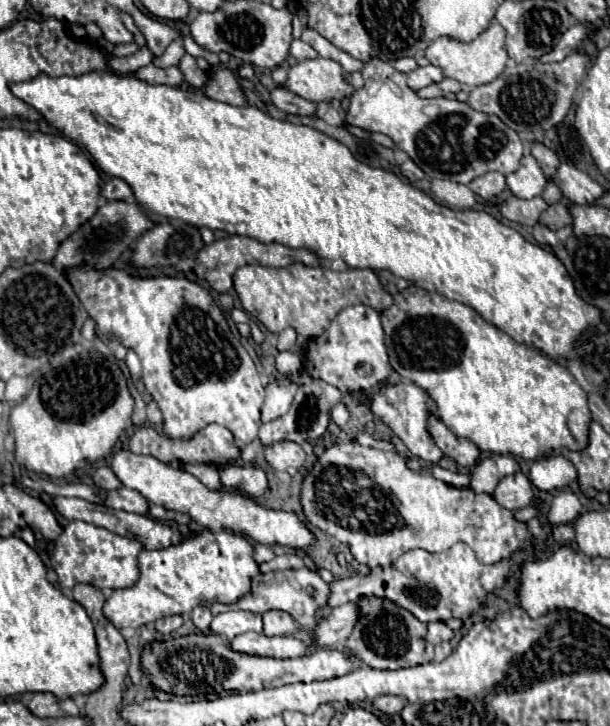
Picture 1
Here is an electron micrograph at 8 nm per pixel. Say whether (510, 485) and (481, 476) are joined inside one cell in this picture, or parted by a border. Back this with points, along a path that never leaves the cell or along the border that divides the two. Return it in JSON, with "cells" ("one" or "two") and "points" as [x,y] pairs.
{"cells":"two","points":[[493,495],[494,489],[497,488],[497,484],[499,484],[499,482],[503,478],[505,478],[505,476],[510,476],[511,474],[524,471]]}

